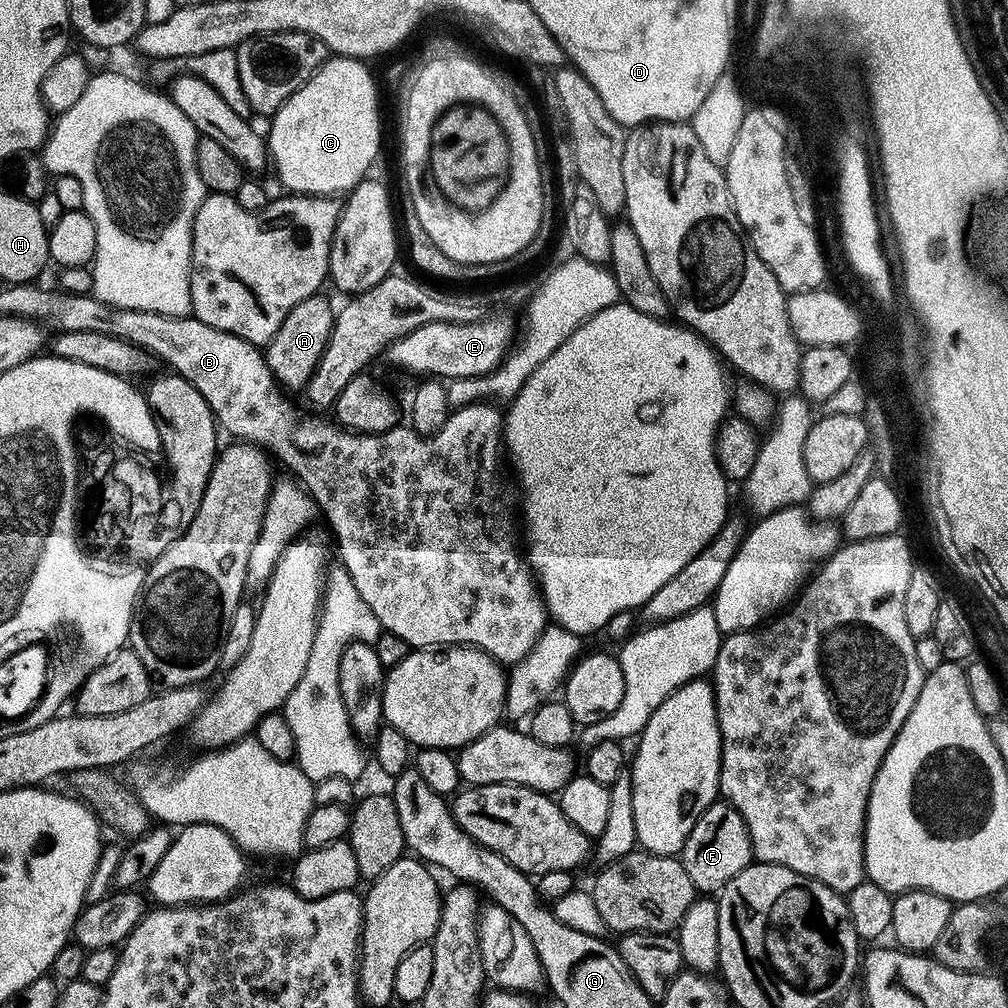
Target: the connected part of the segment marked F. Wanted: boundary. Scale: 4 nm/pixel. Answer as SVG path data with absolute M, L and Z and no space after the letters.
M714 806L694 826L694 834L686 842L678 857L680 869L701 894L715 894L724 889L743 868L748 867L747 840L738 818L721 806Z

